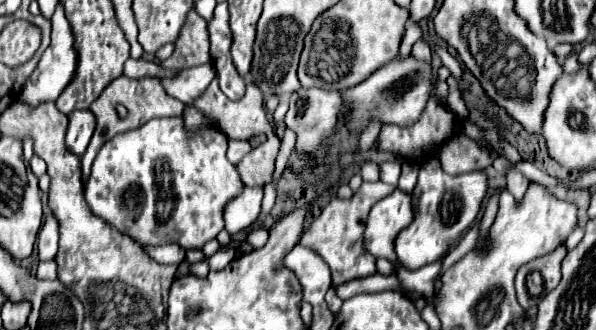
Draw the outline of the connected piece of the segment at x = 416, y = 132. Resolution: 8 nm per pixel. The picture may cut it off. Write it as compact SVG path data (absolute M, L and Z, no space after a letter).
M434 93L420 115L420 119L410 127L386 125L380 131L378 149L396 151L402 157L418 159L434 151L436 145L450 139L454 133L454 115L440 103L436 103Z

